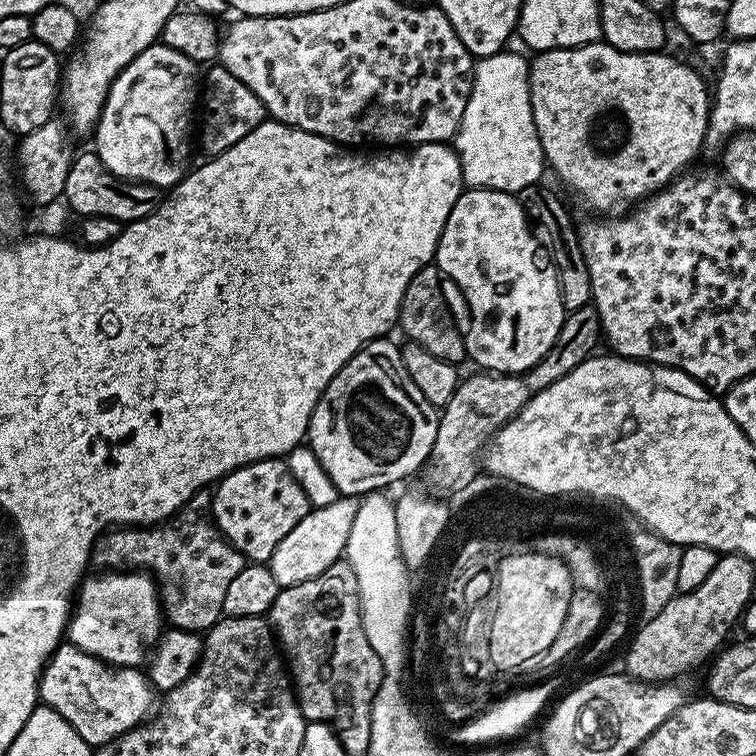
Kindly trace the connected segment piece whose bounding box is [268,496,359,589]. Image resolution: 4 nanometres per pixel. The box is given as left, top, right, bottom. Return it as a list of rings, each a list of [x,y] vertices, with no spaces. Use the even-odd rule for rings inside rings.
[[[339,496],[332,504],[313,507],[306,517],[282,538],[268,561],[272,576],[280,588],[289,588],[290,585],[317,577],[345,555],[358,504],[357,497]]]

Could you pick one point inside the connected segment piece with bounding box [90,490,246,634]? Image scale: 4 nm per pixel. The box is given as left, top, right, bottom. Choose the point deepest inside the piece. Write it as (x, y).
(193, 563)

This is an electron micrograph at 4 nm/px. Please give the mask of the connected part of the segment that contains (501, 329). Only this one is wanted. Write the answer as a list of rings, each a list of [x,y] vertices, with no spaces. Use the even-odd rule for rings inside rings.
[[[468,188],[461,192],[454,210],[450,210],[450,218],[446,218],[446,226],[442,226],[434,264],[449,281],[456,283],[468,303],[472,325],[466,328],[464,344],[468,347],[467,359],[480,367],[477,369],[492,374],[529,372],[554,346],[566,315],[556,268],[547,250],[534,238],[528,215],[513,193],[489,188]]]

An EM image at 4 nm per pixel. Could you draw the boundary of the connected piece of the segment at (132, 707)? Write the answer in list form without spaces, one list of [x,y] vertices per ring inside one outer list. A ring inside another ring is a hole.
[[[67,642],[55,648],[48,663],[44,665],[44,670],[40,673],[38,700],[43,707],[52,708],[58,714],[62,714],[62,718],[66,718],[66,722],[70,722],[70,726],[78,730],[82,742],[90,746],[108,744],[114,738],[135,728],[136,725],[147,724],[158,708],[158,692],[140,668],[117,668],[105,664],[104,661],[78,650]]]

